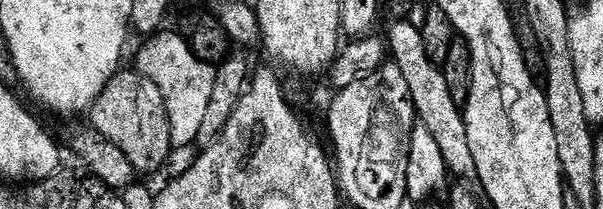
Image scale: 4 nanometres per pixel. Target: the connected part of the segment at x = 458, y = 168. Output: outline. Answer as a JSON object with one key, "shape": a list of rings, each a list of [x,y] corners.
{"shape":[[[406,18],[398,21],[390,28],[388,35],[388,52],[392,62],[400,66],[400,74],[404,74],[404,82],[408,82],[410,100],[414,103],[414,112],[420,123],[430,131],[433,140],[440,146],[440,154],[444,154],[447,173],[451,177],[459,176],[466,186],[478,184],[476,158],[472,158],[472,150],[468,147],[468,130],[463,109],[454,101],[454,92],[446,81],[443,69],[428,58],[428,50],[424,50],[422,30],[409,24]]]}

